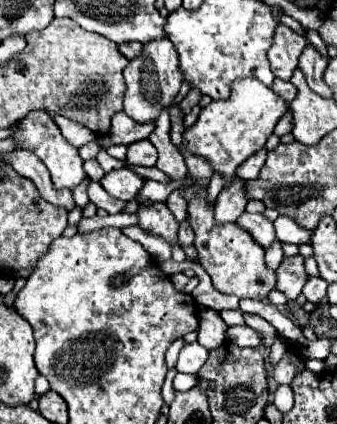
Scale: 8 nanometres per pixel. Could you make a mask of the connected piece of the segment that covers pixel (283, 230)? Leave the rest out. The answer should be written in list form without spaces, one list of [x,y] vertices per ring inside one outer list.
[[[277,217],[273,221],[275,225],[275,235],[279,241],[285,241],[285,243],[309,243],[309,237],[311,233],[305,229],[305,227],[299,227],[291,217]]]

